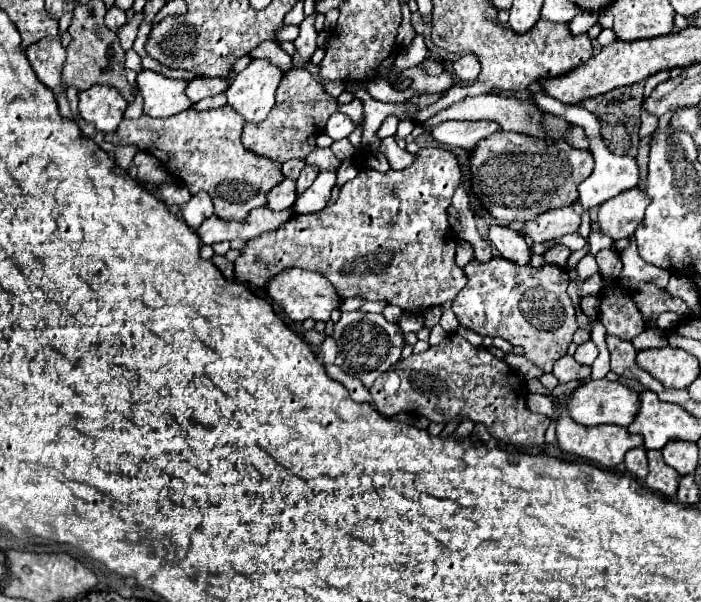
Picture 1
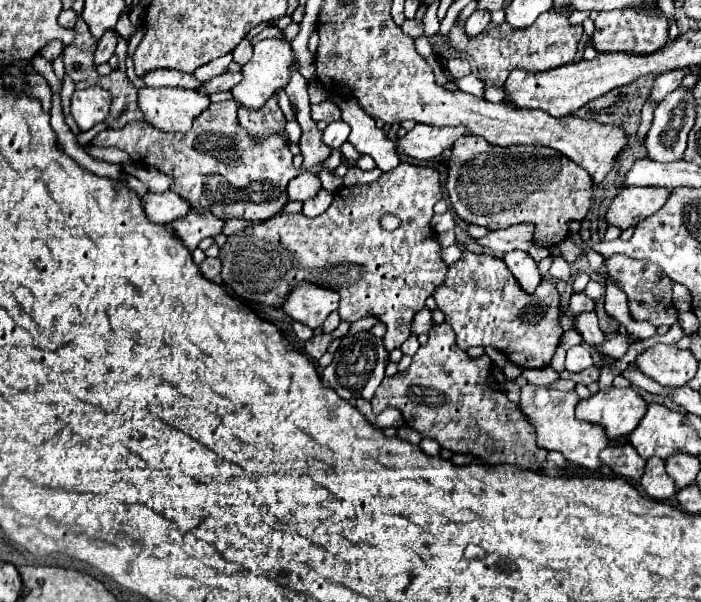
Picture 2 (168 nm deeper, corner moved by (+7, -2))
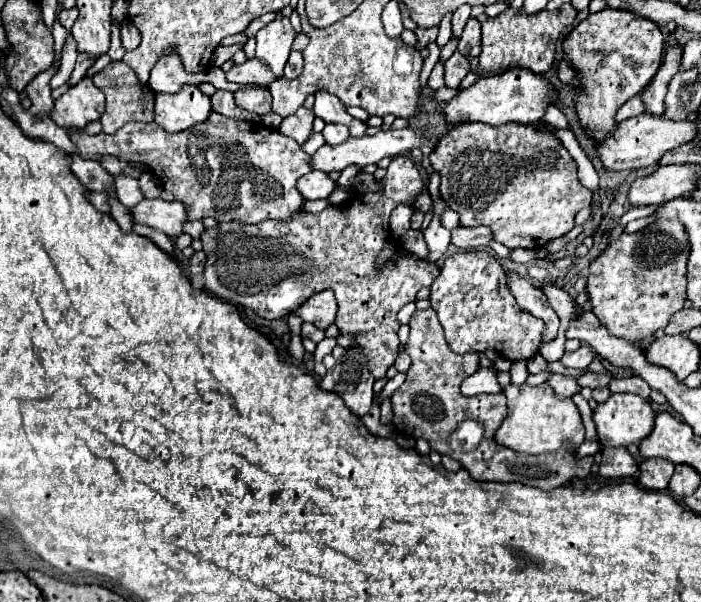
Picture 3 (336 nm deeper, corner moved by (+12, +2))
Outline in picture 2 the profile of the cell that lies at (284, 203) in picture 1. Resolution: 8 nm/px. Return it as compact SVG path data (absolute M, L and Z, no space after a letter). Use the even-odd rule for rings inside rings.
M301 173L289 181L287 195L289 195L289 201L307 201L315 197L319 189L321 189L321 181L315 173Z

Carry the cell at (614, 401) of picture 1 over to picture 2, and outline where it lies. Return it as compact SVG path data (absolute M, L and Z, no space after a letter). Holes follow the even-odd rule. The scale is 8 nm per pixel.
M611 387L609 391L597 391L589 399L581 399L575 417L599 423L607 429L609 437L619 437L629 435L639 425L645 411L647 403L635 389Z

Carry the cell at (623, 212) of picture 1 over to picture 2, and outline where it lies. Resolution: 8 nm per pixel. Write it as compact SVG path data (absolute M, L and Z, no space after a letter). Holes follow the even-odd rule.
M623 187L621 193L617 197L613 197L609 209L607 209L607 215L605 215L605 221L609 225L615 225L619 229L629 229L629 227L635 227L641 219L653 215L655 211L659 211L665 201L669 197L669 189L663 189L663 187Z

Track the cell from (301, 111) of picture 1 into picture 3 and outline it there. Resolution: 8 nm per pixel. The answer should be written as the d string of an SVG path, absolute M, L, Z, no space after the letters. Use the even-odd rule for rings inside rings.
M244 85L234 93L234 99L236 99L238 107L242 107L250 113L256 113L256 115L264 115L264 113L272 111L270 109L272 107L272 97L270 97L268 87Z

